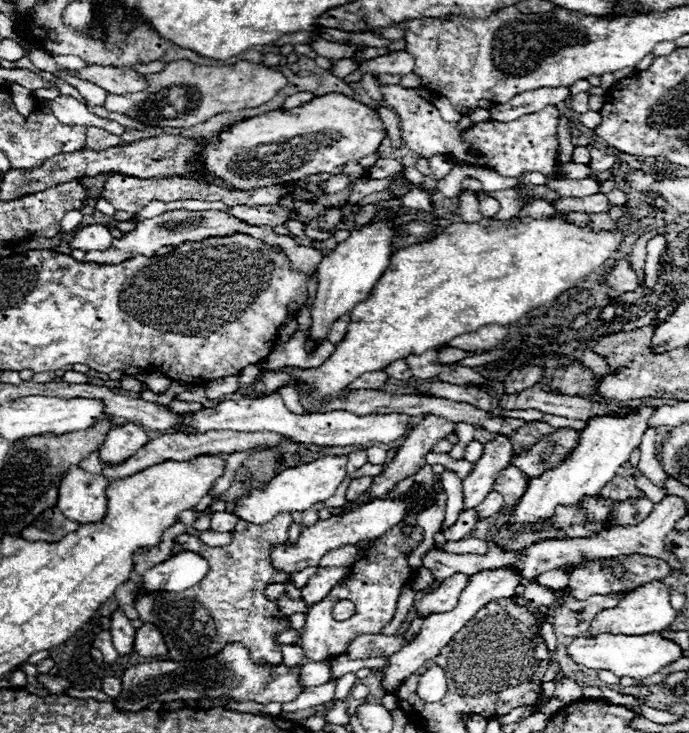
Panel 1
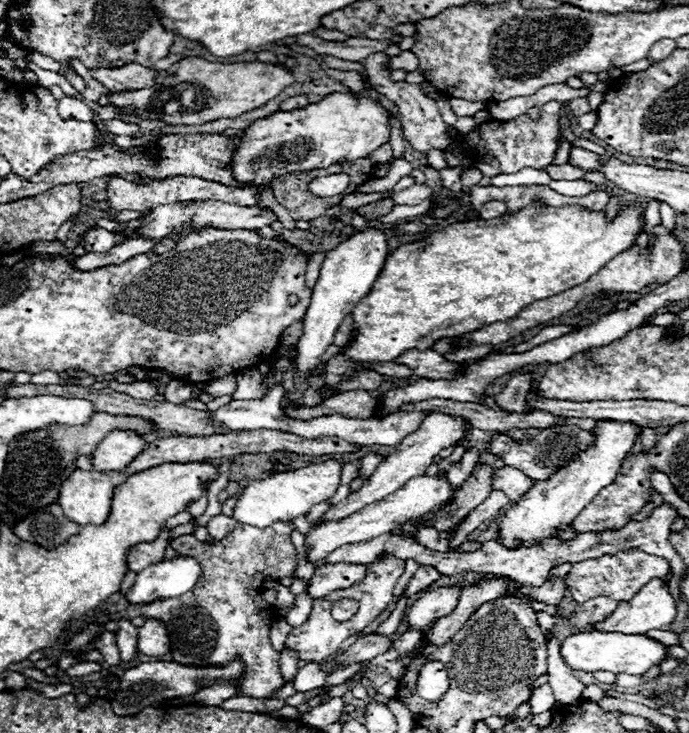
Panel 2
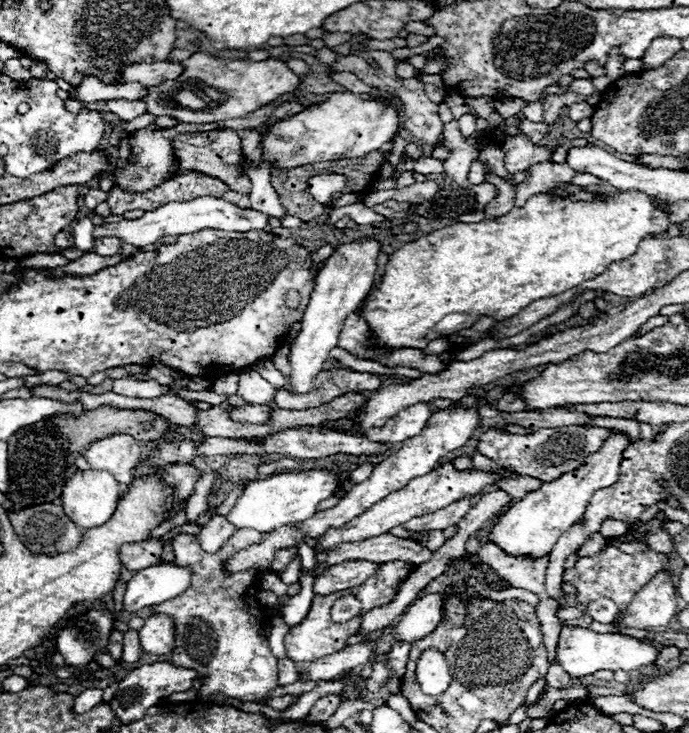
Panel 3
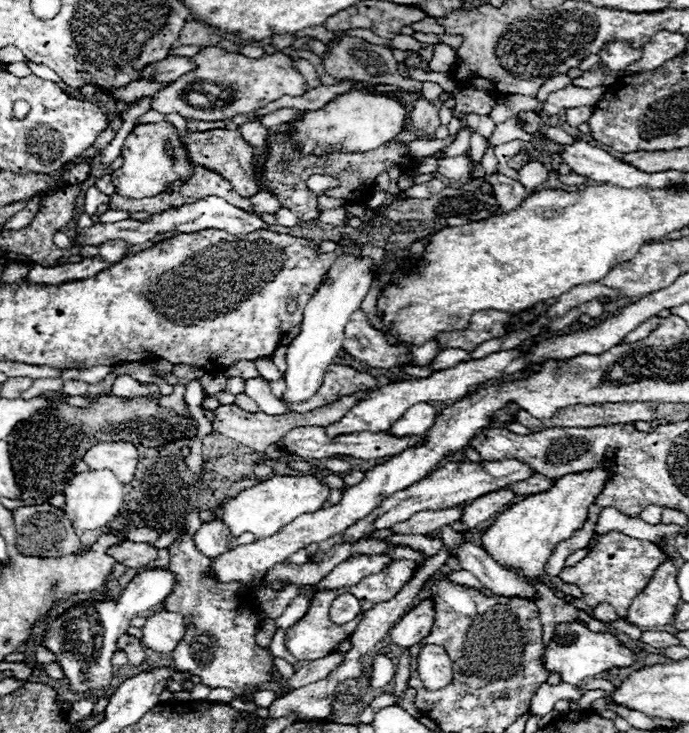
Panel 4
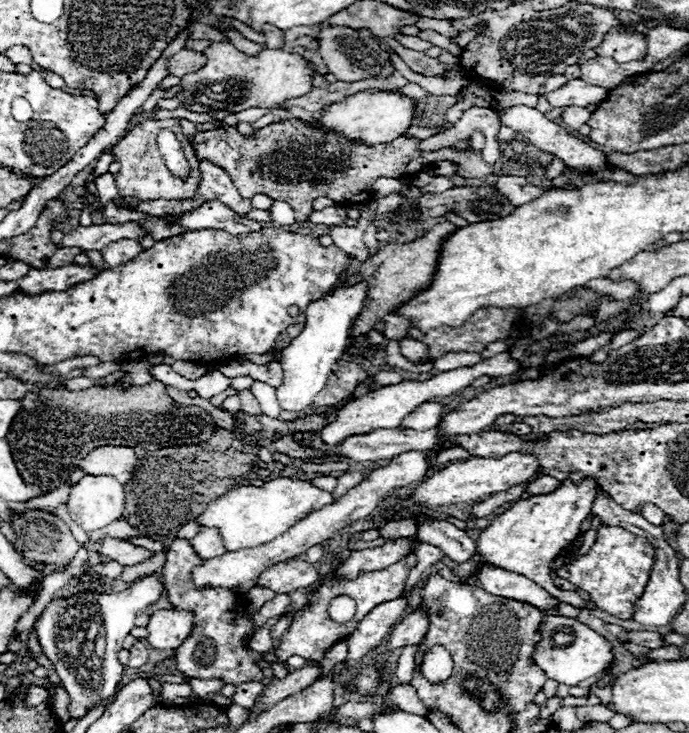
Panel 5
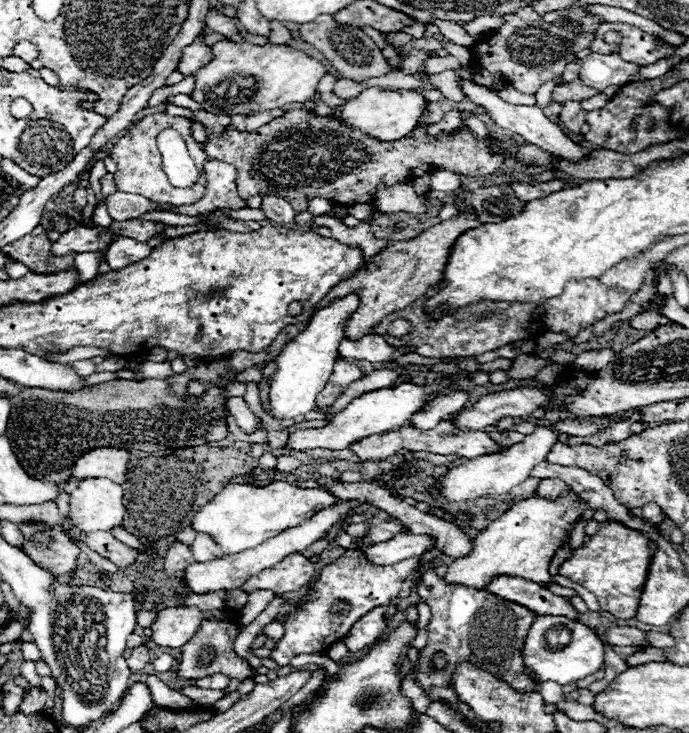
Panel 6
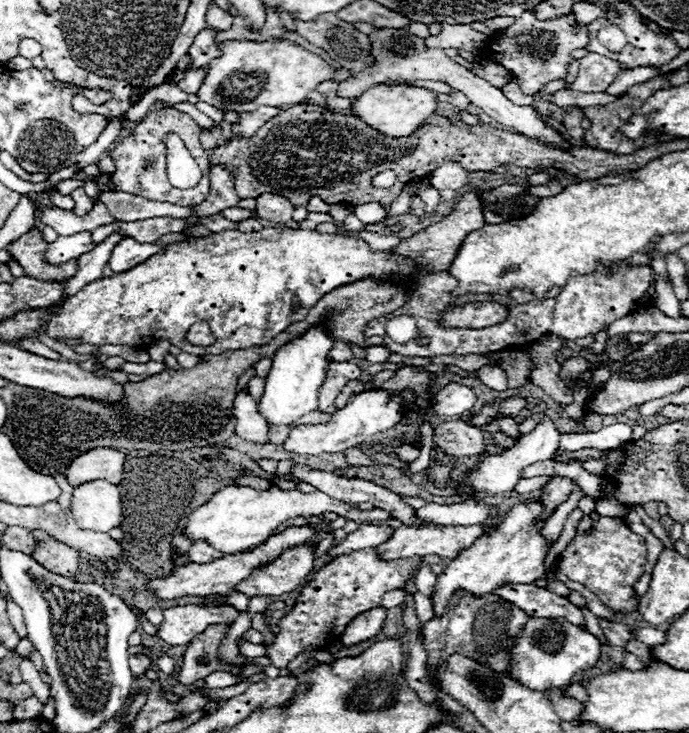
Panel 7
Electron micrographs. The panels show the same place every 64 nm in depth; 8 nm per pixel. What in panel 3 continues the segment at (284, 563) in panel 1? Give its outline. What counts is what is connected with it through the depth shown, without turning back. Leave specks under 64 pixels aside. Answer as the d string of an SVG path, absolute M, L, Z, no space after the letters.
M442 464L438 470L432 470L428 476L420 476L416 480L410 480L400 492L392 492L392 496L386 496L384 500L376 502L372 508L368 508L360 516L352 518L342 528L328 528L320 538L316 538L318 546L314 548L314 552L320 554L320 552L332 550L344 542L358 542L358 540L380 536L394 526L402 526L404 522L408 522L414 516L436 512L436 510L440 510L440 508L444 508L444 506L448 506L448 504L452 504L452 502L456 502L468 494L476 494L476 492L484 490L486 486L492 486L494 480L496 480L496 476L488 474L488 472L474 470L474 472L462 474L462 472L456 472L452 468L452 464Z

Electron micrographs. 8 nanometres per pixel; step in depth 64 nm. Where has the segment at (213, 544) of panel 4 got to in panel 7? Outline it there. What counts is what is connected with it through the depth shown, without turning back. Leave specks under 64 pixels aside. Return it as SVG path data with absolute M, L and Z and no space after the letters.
M196 540L196 542L190 546L188 554L190 554L190 560L196 562L196 564L208 564L208 562L224 556L220 550L212 548L206 540Z

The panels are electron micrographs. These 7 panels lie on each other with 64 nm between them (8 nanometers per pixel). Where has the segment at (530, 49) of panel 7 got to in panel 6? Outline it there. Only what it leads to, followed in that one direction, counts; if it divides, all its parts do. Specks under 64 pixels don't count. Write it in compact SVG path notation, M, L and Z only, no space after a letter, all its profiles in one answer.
M526 6L502 18L504 24L500 28L484 34L476 46L470 48L470 66L500 74L506 84L524 94L536 94L544 82L562 76L564 66L574 62L576 54L592 44L598 26L604 22L602 16L592 16L582 6L570 6L548 14L538 14L532 6Z

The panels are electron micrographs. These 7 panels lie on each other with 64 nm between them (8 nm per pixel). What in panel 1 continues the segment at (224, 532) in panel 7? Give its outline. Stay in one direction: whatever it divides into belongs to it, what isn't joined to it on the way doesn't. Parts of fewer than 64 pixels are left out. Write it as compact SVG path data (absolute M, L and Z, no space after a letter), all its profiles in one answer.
M324 456L324 458L312 460L310 464L286 468L278 476L274 476L264 490L254 490L248 496L244 496L238 502L236 516L252 524L262 524L272 520L278 512L294 512L294 510L304 512L312 504L334 496L336 488L346 478L346 464L348 464L348 456Z

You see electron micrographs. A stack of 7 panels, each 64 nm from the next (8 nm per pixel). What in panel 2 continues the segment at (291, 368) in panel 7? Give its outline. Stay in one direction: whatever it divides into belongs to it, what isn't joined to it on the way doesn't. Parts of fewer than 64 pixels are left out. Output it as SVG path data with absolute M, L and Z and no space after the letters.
M368 228L364 232L352 234L346 242L340 242L334 250L326 252L326 258L320 268L320 278L318 284L312 292L310 308L306 310L306 316L302 318L304 322L304 332L298 338L298 360L296 368L304 374L312 374L318 370L320 354L332 344L336 328L342 324L344 316L352 312L352 308L370 294L376 278L380 276L386 260L388 260L388 242L386 234L376 228Z

